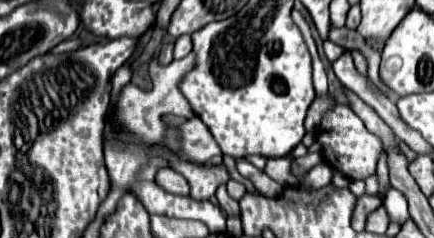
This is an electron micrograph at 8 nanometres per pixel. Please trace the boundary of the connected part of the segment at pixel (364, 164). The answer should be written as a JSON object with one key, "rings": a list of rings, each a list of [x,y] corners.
{"rings":[[[336,105],[332,113],[326,113],[324,121],[316,129],[316,139],[322,143],[324,161],[342,171],[348,179],[366,179],[376,173],[376,161],[382,151],[382,143],[364,127],[362,119],[350,107]]]}

